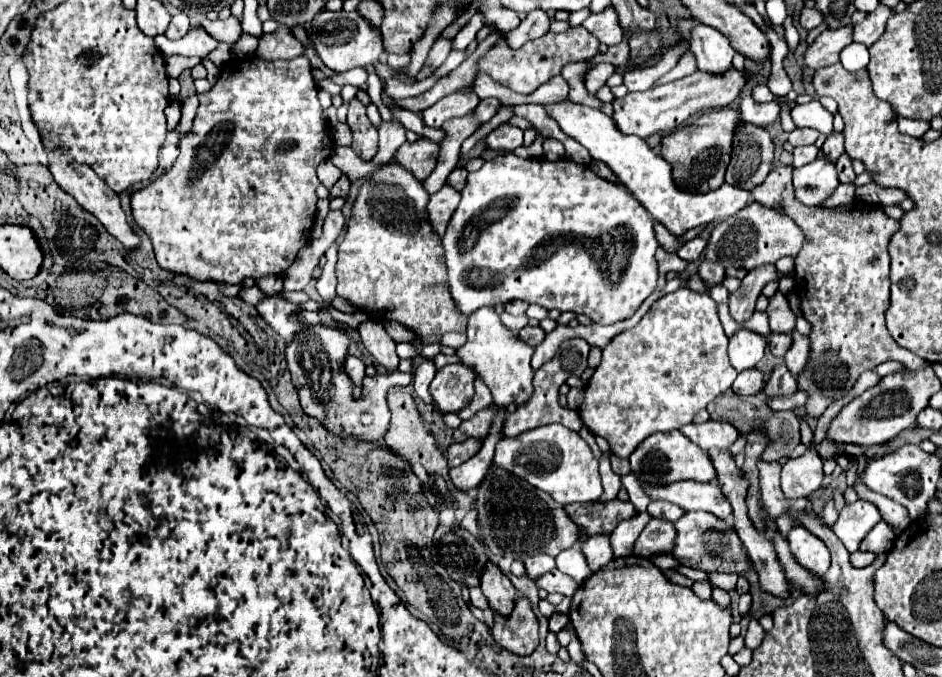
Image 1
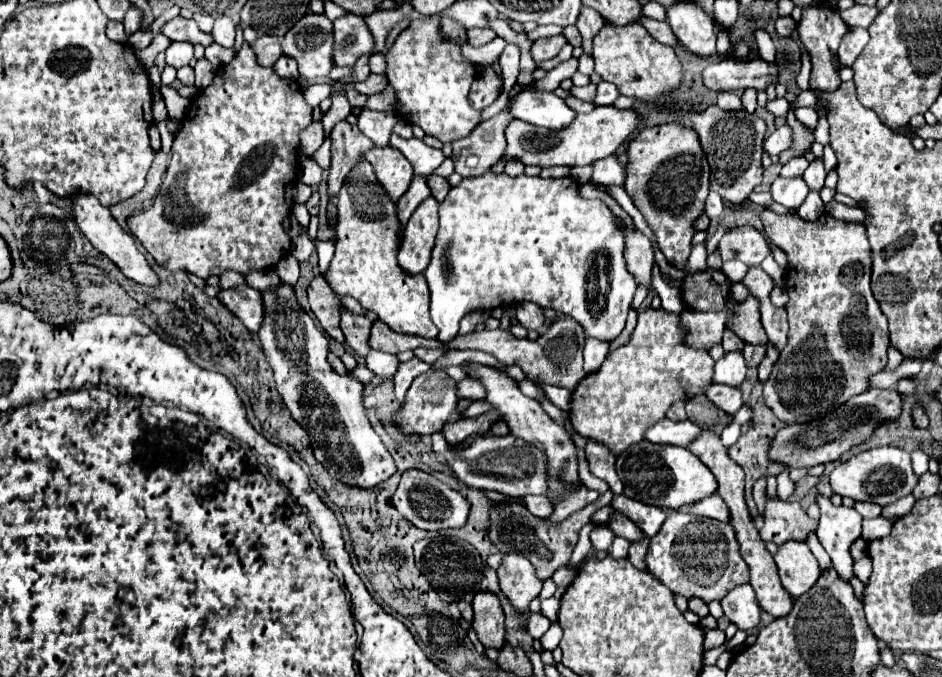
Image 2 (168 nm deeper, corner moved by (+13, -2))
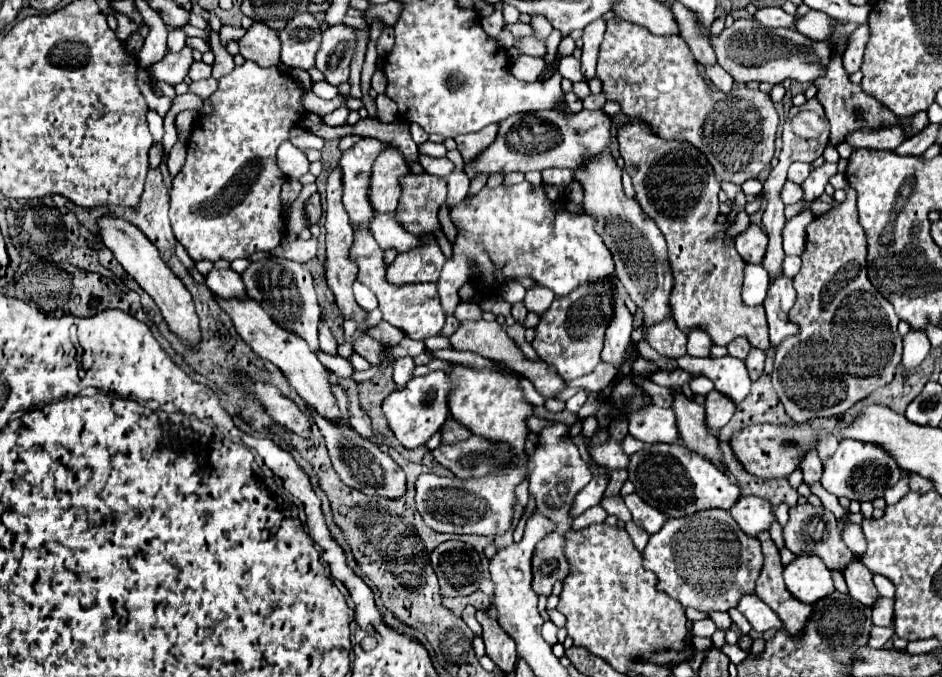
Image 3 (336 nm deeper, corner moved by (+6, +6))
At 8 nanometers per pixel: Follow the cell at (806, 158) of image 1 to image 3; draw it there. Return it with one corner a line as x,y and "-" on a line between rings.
793,162
791,166
789,166
789,180
793,180
795,184
803,184
803,180
809,176
809,172
811,172
811,164
809,162

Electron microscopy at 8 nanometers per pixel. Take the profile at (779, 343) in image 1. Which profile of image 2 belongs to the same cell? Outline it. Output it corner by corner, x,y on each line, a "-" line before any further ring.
746,344
742,354
744,354
744,358
746,358
746,366
748,366
748,368
758,368
758,364
762,362
762,358
764,358
764,354
766,354
766,346

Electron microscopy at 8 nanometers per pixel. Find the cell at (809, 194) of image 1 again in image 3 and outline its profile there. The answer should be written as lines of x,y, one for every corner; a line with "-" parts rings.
791,180
785,182
783,190
781,190
781,198
785,204
793,204
793,202
799,202
803,198
803,188

